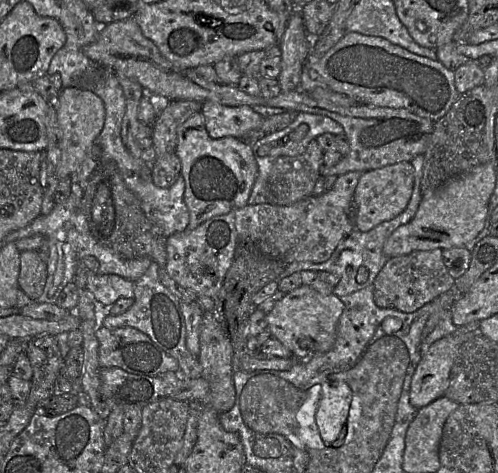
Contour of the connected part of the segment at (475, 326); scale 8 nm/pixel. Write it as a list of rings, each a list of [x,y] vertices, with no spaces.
[[[479,322],[459,327],[454,334],[444,336],[424,351],[411,382],[410,403],[413,407],[420,410],[438,398],[445,396],[450,383],[451,370],[460,348],[475,335],[482,335],[479,333]]]

